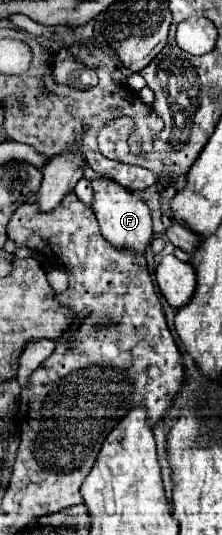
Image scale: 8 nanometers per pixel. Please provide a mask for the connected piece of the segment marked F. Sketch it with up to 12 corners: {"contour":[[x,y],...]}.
{"contour":[[100,178],[94,214],[118,250],[144,254],[152,218],[144,202]]}

